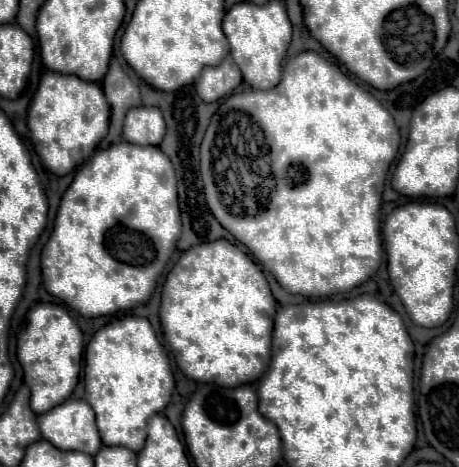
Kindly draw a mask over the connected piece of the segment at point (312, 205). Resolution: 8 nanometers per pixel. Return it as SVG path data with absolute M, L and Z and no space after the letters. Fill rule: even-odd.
M303 51L285 63L277 87L271 91L235 93L211 117L201 147L207 207L285 291L303 297L351 291L365 283L381 263L381 193L389 165L397 157L399 139L393 117L371 93L319 53ZM283 93L289 93L289 103L279 97ZM269 171L275 179L273 191L269 191Z

